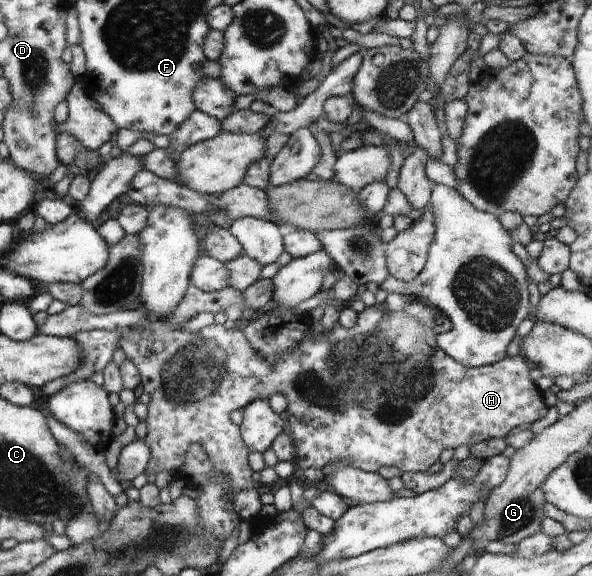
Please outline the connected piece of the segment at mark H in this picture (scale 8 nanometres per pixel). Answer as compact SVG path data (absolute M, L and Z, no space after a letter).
M389 293L384 302L376 303L374 306L366 307L360 314L357 324L352 328L345 328L340 323L337 323L331 331L322 331L317 327L317 333L309 335L300 344L299 348L294 353L285 354L275 363L269 363L265 358L262 358L248 342L244 336L241 328L234 329L225 328L220 323L212 323L203 329L192 332L186 330L183 326L172 327L168 321L150 318L146 312L140 308L136 310L114 311L106 314L92 314L86 307L82 305L69 305L66 309L55 315L48 315L44 323L37 327L37 333L43 335L50 335L53 337L73 337L74 334L80 331L89 331L92 329L100 329L107 331L114 331L119 333L119 347L125 352L126 356L136 365L141 376L141 384L139 391L146 392L150 395L150 403L147 405L148 415L145 419L147 435L143 438L145 443L149 446L151 457L147 464L145 474L158 474L159 472L168 472L174 480L186 479L185 474L185 454L191 445L195 443L200 445L201 449L209 456L213 466L213 479L204 481L201 486L196 484L194 487L188 485L187 492L190 492L197 502L197 513L201 522L201 530L206 539L211 539L216 543L222 543L224 540L238 529L240 518L235 513L233 507L233 500L235 494L241 490L250 490L257 488L257 485L252 481L252 474L254 471L250 468L248 455L248 447L244 444L242 435L240 434L240 427L230 420L230 413L236 409L243 409L249 402L260 397L268 397L275 392L281 392L288 399L288 408L285 414L288 420L288 428L291 439L294 443L295 457L293 462L296 466L307 469L315 468L322 470L328 462L342 458L344 460L355 462L355 466L363 471L378 472L380 466L396 466L400 470L412 472L427 472L428 468L439 460L442 450L445 448L456 448L458 446L474 446L474 444L488 439L504 439L505 436L516 426L520 424L534 423L536 420L546 416L548 407L544 404L542 391L536 386L536 383L530 379L529 369L524 362L524 358L519 354L514 357L508 355L501 361L495 362L491 365L482 365L479 367L467 367L459 362L456 362L452 357L449 357L445 352L439 349L437 345L437 336L444 333L451 327L451 320L448 315L435 306L428 305L416 297L409 297L400 293Z

